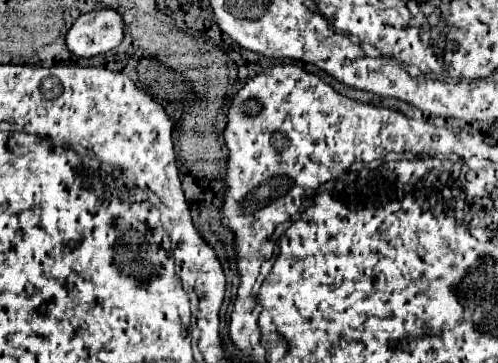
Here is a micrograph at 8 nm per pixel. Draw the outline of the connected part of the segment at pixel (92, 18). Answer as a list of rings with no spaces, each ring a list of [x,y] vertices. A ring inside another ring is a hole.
[[[115,9],[81,15],[67,31],[65,45],[73,57],[95,57],[123,41],[123,17]]]

